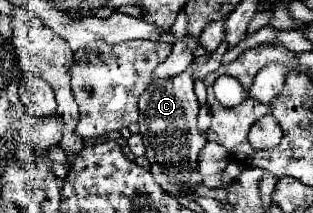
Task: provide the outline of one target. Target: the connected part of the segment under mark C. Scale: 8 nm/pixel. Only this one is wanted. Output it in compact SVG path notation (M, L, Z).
M184 70L182 74L166 80L152 80L144 94L140 96L140 134L146 146L146 158L150 164L196 164L200 148L206 144L206 136L198 132L196 116L198 116L198 98L194 94L192 70Z

